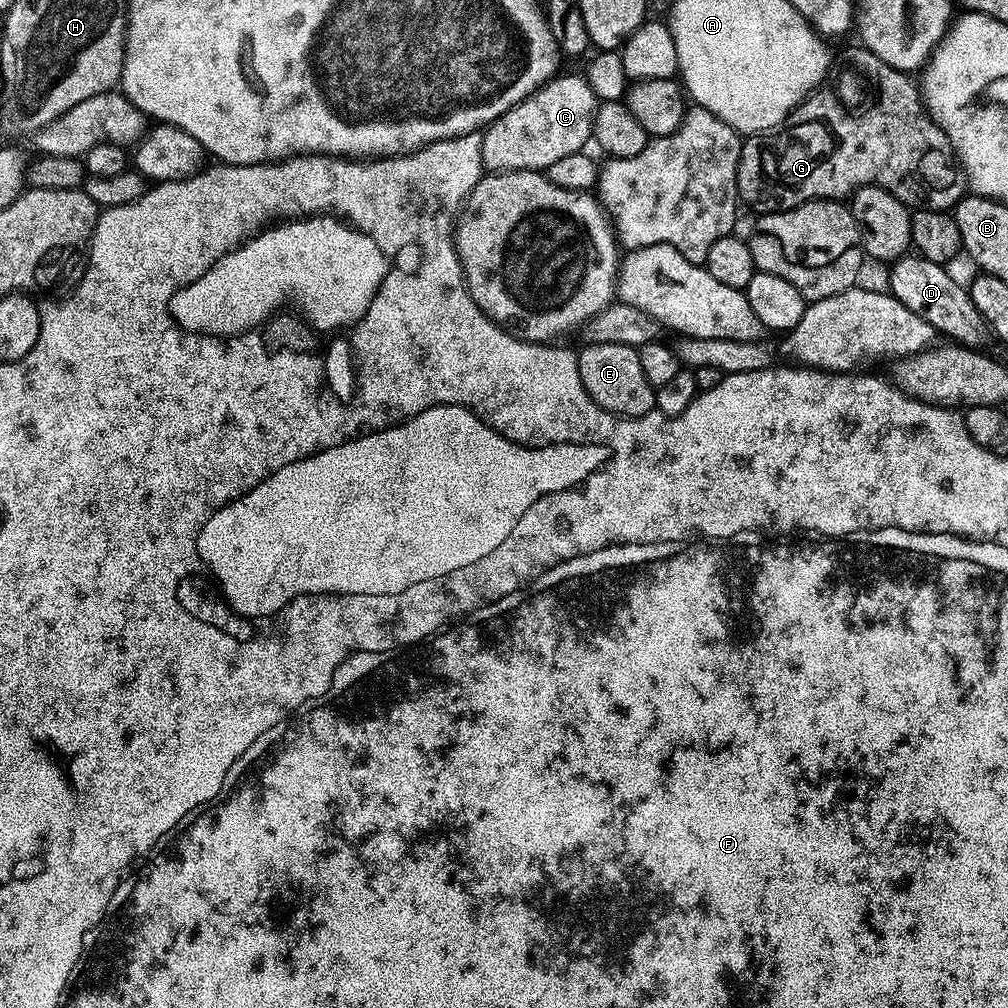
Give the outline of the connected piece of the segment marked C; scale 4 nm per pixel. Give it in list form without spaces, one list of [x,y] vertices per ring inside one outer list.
[[[565,74],[559,75],[556,79],[544,85],[539,91],[533,95],[530,100],[531,102],[525,102],[512,108],[506,114],[502,114],[492,124],[488,125],[487,128],[483,129],[482,132],[482,162],[484,168],[489,173],[495,174],[497,172],[534,172],[537,170],[546,170],[550,166],[550,162],[558,162],[558,158],[566,158],[566,154],[574,154],[575,152],[581,151],[585,147],[584,143],[589,143],[592,135],[592,120],[596,117],[596,109],[598,107],[598,97],[596,92],[589,86],[587,79],[584,79],[581,75],[578,76],[564,76]]]

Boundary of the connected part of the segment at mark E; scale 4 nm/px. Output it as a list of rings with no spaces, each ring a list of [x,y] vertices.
[[[618,342],[584,344],[578,352],[578,374],[586,394],[598,406],[616,416],[635,418],[644,416],[656,407],[656,393],[642,374],[642,362],[638,362],[638,351],[630,346],[618,346]]]

